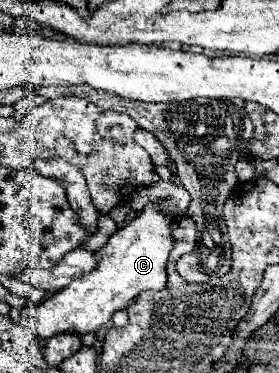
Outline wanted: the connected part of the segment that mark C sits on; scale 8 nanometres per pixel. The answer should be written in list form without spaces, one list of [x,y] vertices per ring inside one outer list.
[[[146,204],[134,220],[112,234],[108,244],[94,252],[98,260],[92,272],[84,272],[44,302],[26,304],[20,312],[18,324],[42,340],[56,334],[84,336],[106,326],[112,314],[116,310],[124,310],[140,292],[162,290],[166,286],[166,260],[170,248],[174,246],[170,236],[170,220],[172,218],[162,218],[162,212],[156,212],[156,204]]]

